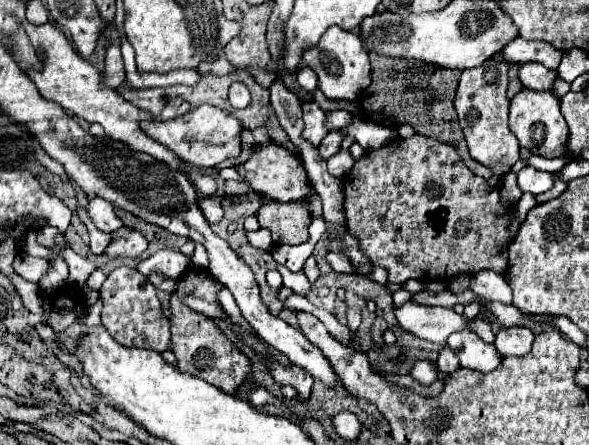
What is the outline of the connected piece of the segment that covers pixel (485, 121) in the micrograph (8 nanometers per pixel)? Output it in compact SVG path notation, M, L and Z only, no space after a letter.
M488 59L486 63L482 63L482 67L462 71L460 85L454 99L458 121L464 131L470 155L478 163L492 169L494 177L506 175L520 159L518 155L520 143L508 125L510 101L506 97L506 89L508 89L508 63Z

